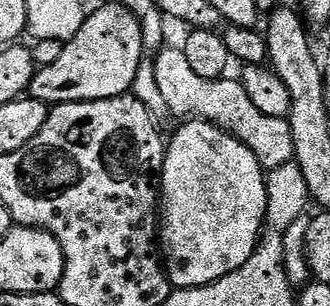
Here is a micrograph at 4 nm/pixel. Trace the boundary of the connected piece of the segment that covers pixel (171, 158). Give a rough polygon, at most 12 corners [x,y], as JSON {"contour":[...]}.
{"contour":[[186,120],[162,165],[171,287],[248,264],[268,174],[238,137]]}

